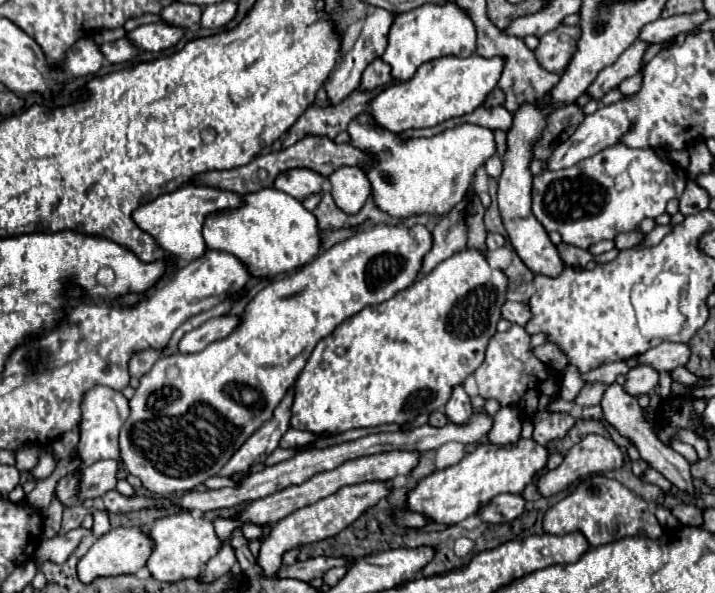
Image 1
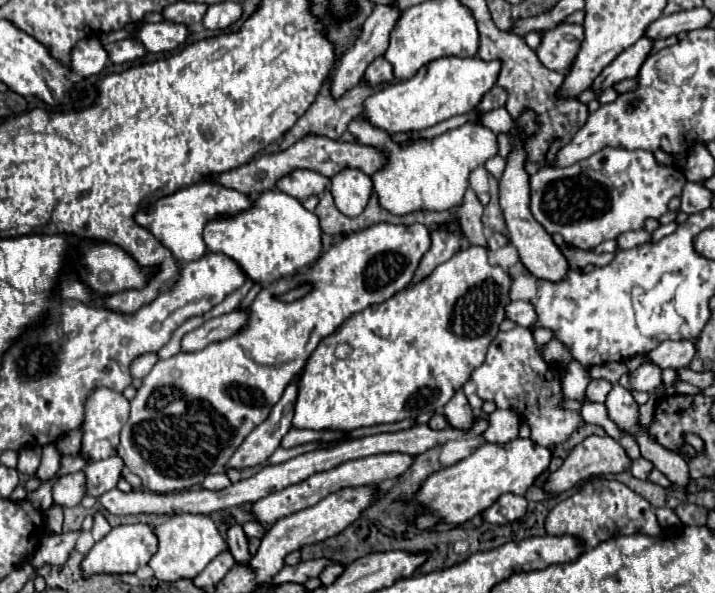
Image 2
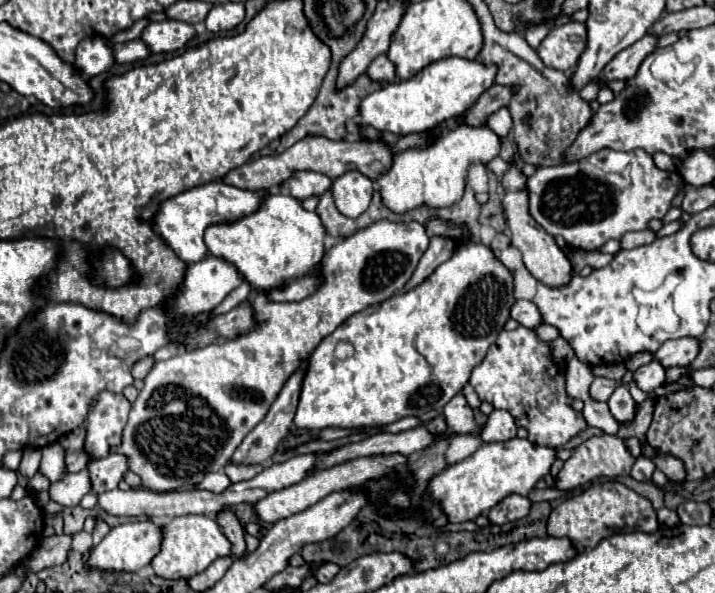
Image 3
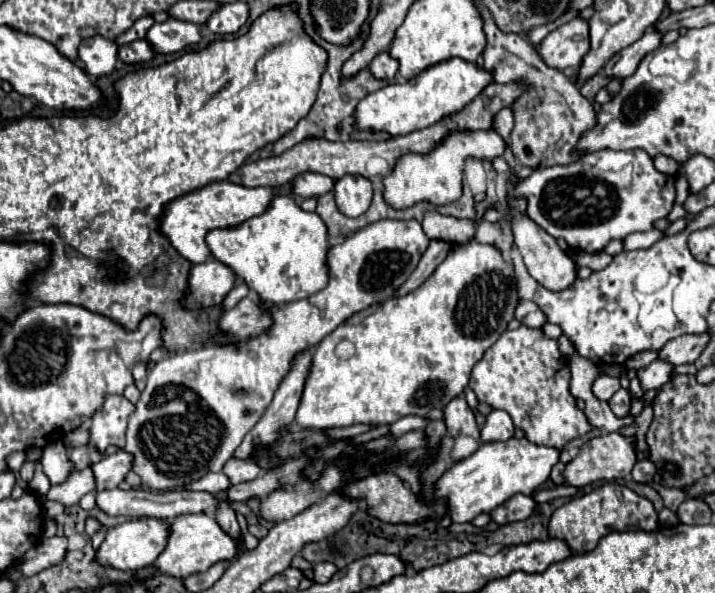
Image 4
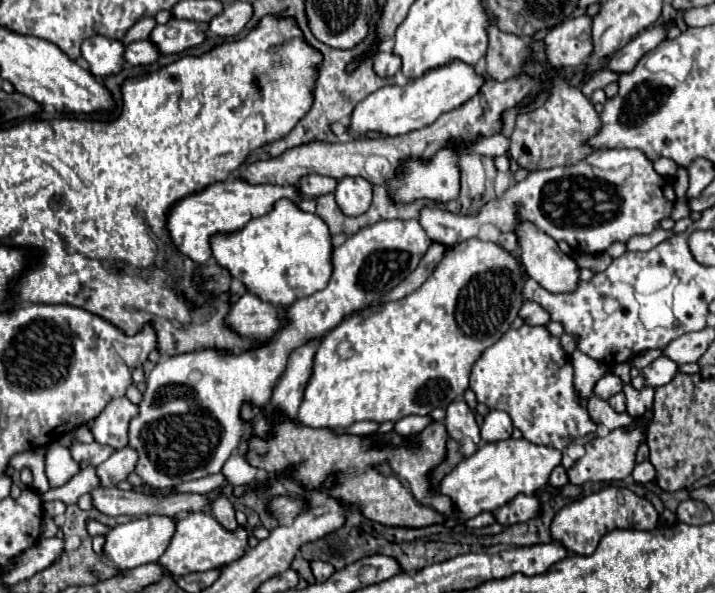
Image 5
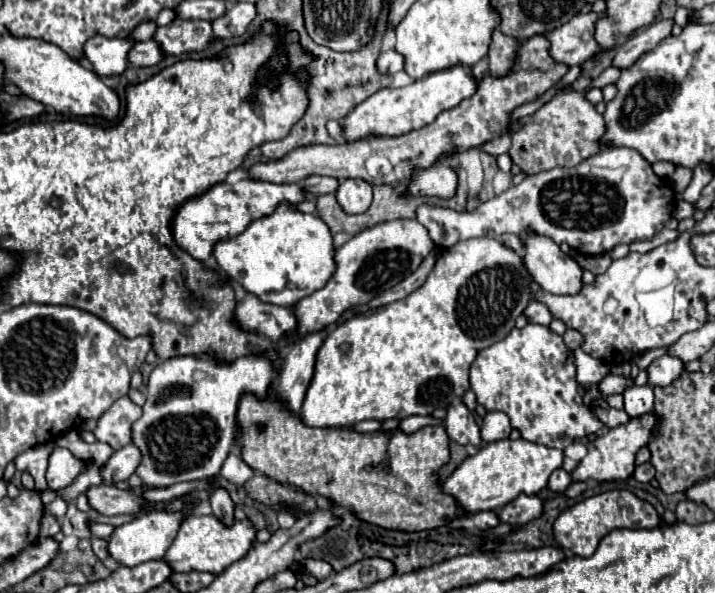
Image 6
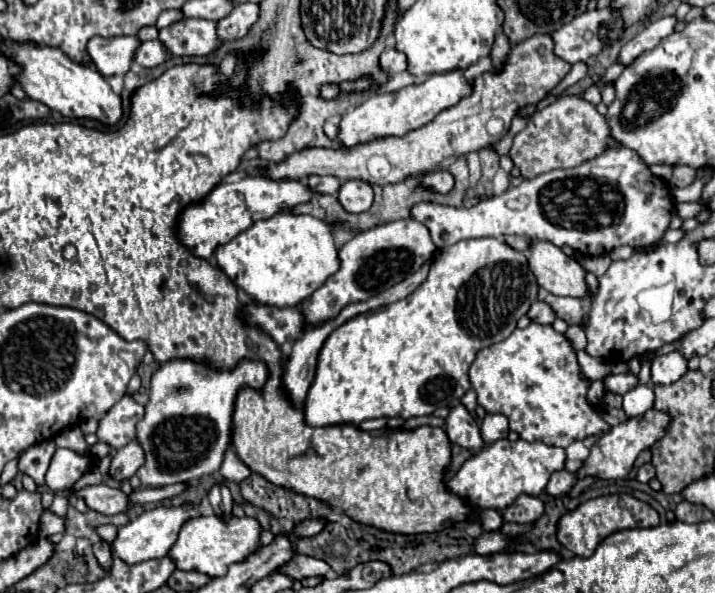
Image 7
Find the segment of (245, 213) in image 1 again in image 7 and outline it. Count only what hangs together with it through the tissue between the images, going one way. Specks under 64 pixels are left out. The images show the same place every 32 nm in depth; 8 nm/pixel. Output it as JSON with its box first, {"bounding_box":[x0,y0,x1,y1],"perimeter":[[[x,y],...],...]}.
{"bounding_box":[216,212,340,308],"perimeter":[[[278,212],[268,220],[254,222],[228,244],[218,246],[216,260],[218,268],[244,290],[252,302],[276,308],[298,306],[340,268],[332,228],[310,214],[294,216],[290,212]]]}

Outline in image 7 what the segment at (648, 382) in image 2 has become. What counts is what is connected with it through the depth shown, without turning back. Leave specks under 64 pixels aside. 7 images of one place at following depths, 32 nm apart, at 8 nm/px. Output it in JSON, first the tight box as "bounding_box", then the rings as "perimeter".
{"bounding_box":[652,352,688,384],"perimeter":[[[670,352],[656,356],[652,362],[652,380],[654,384],[672,384],[688,372],[688,360],[682,352]]]}

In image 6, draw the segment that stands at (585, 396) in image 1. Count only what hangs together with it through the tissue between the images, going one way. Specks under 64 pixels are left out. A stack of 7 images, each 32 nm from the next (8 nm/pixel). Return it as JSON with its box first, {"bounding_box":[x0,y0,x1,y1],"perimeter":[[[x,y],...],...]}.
{"bounding_box":[600,374,634,396],"perimeter":[[[608,374],[602,382],[600,382],[600,392],[602,396],[610,396],[610,394],[624,394],[626,388],[634,386],[634,378],[626,378],[626,376],[614,376]]]}

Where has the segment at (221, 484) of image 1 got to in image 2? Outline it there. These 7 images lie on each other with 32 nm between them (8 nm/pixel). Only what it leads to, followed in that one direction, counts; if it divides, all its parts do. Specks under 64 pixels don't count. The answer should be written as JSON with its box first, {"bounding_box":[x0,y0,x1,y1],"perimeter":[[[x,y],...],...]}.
{"bounding_box":[202,474,232,490],"perimeter":[[[208,474],[206,478],[204,478],[204,482],[202,482],[202,488],[206,488],[206,490],[224,490],[224,488],[228,488],[232,482],[228,480],[228,476],[226,474]]]}

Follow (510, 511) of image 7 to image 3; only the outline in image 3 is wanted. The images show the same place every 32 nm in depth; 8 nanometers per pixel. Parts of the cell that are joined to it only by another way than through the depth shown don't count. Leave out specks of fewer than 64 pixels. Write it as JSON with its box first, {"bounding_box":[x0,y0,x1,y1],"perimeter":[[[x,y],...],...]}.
{"bounding_box":[486,494,532,524],"perimeter":[[[512,494],[512,496],[504,498],[504,502],[500,502],[500,506],[494,506],[492,510],[488,510],[486,516],[494,524],[504,524],[504,522],[514,522],[514,520],[528,516],[530,508],[532,508],[530,498],[520,496],[520,494]]]}

